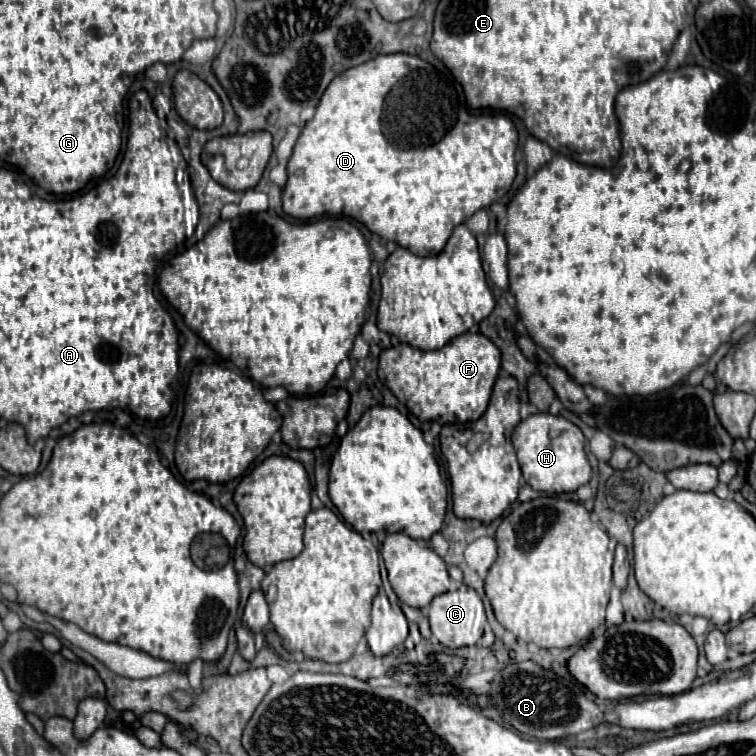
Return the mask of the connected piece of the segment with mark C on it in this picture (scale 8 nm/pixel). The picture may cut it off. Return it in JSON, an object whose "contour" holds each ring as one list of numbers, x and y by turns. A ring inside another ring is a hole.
{"contour":[[462,585,456,592,446,592,436,596,430,602,430,630,438,638,440,644,448,648,462,648,462,646,474,646,484,632,486,626,486,613,482,599,477,592]]}

